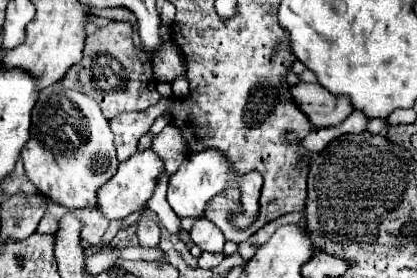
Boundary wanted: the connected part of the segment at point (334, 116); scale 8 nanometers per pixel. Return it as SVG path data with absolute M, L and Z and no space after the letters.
M319 83L295 85L291 87L291 95L315 127L341 125L353 113L349 97L333 95Z

